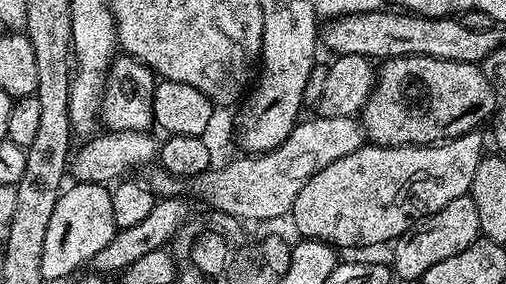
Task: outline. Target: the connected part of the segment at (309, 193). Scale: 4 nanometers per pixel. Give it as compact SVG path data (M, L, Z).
M473 131L455 137L452 141L442 141L434 145L374 145L365 143L360 146L358 151L353 151L351 155L346 155L342 159L337 159L335 163L330 163L330 167L322 167L322 171L318 171L318 175L314 175L308 180L306 187L302 187L302 191L298 191L298 199L294 199L290 221L296 224L301 238L310 241L325 241L327 245L339 247L341 250L343 250L342 248L364 249L367 245L386 244L385 246L387 246L389 243L395 242L397 237L401 237L407 229L414 228L423 217L429 217L431 213L442 211L442 207L446 207L446 203L454 203L454 199L469 196L474 171L478 171L478 163L486 155L484 141L479 137L480 135L479 132Z

